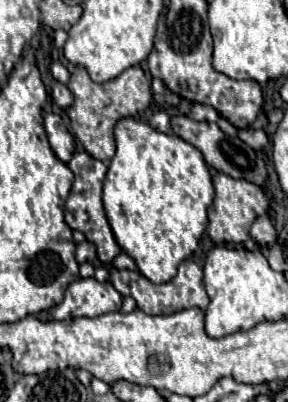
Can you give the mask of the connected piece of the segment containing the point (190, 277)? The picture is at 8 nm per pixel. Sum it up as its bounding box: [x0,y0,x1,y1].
[110,259,208,315]

